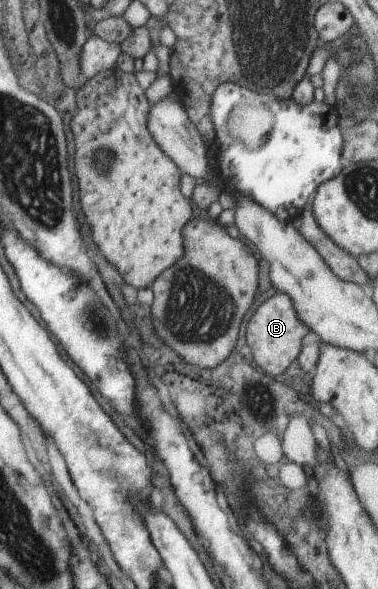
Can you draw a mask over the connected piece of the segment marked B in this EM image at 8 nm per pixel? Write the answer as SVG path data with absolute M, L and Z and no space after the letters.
M278 291L264 301L248 321L245 335L246 343L252 351L251 361L256 361L268 375L280 375L286 371L292 359L301 355L302 339L306 333L306 322L298 315L296 305L290 301L290 295Z

